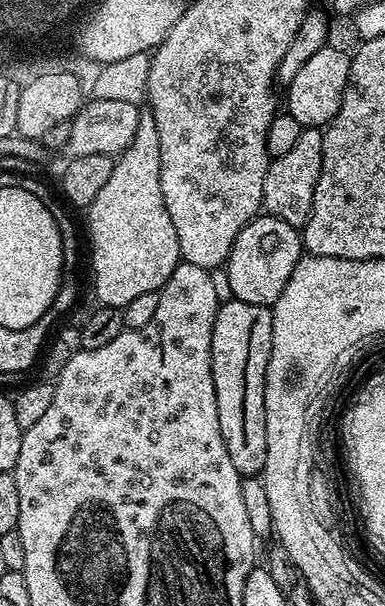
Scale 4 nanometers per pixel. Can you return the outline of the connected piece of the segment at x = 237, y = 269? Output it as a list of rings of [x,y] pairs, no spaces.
[[[256,216],[237,234],[225,265],[230,295],[241,302],[275,305],[277,298],[281,298],[281,290],[285,290],[285,282],[289,282],[289,274],[293,274],[304,254],[300,229],[289,226],[289,222],[281,222],[276,216]]]

